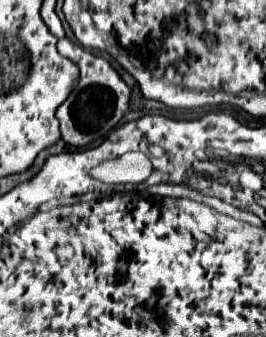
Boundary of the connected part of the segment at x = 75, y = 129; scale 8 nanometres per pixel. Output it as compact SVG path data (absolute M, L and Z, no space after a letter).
M69 38L59 40L57 48L81 70L79 84L73 88L69 98L57 110L57 118L61 122L61 138L71 146L89 146L91 142L105 138L119 124L119 120L129 108L131 88L123 82L123 78L105 58L91 54L83 46L73 44Z

